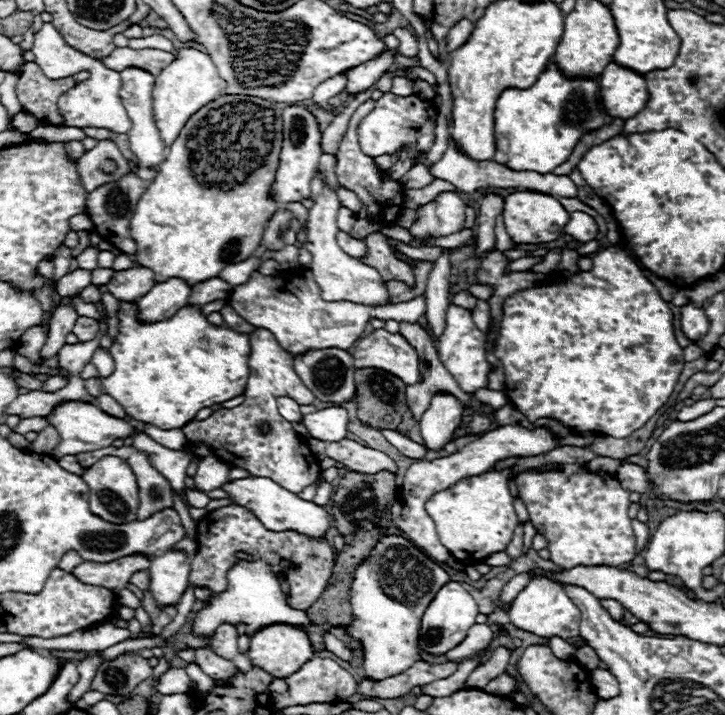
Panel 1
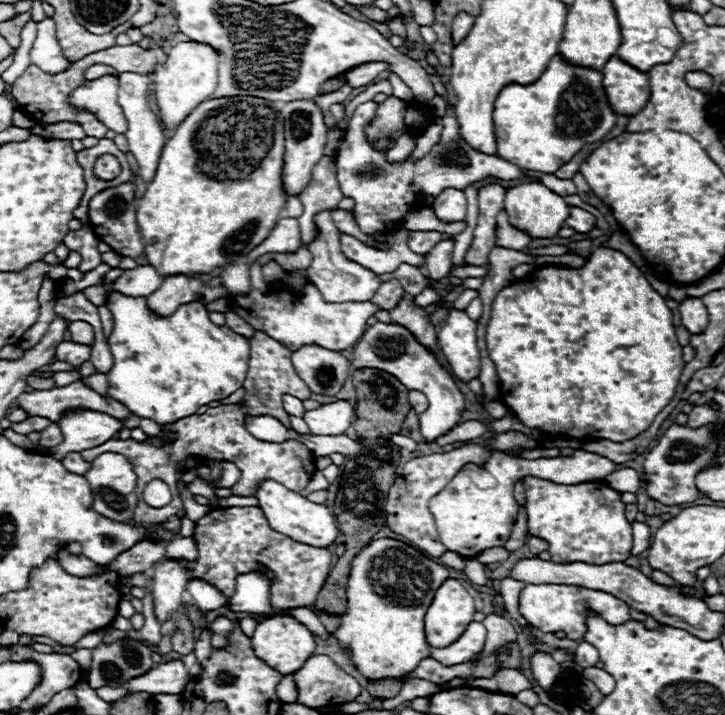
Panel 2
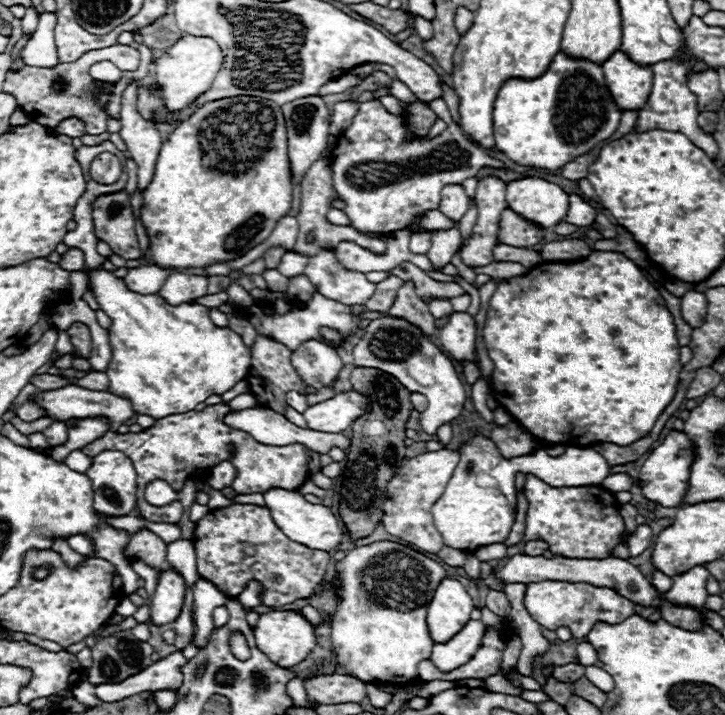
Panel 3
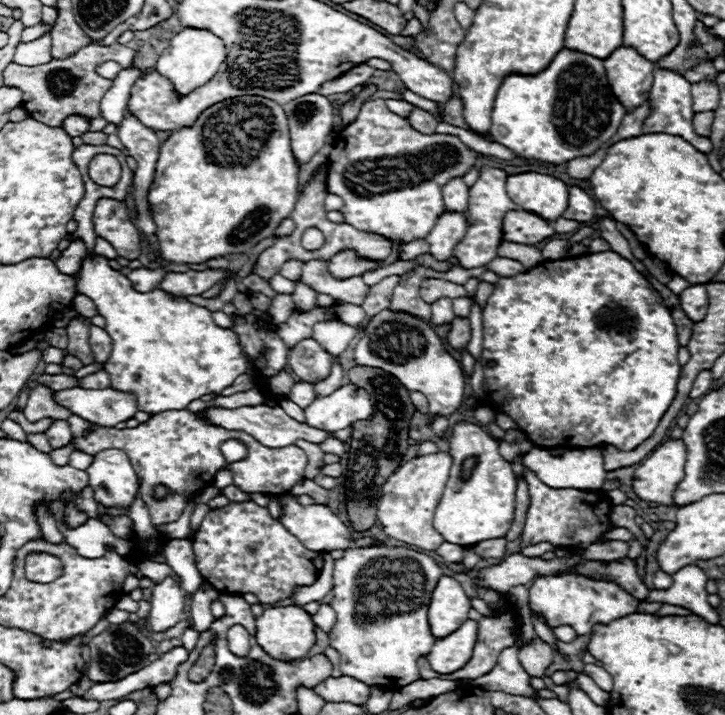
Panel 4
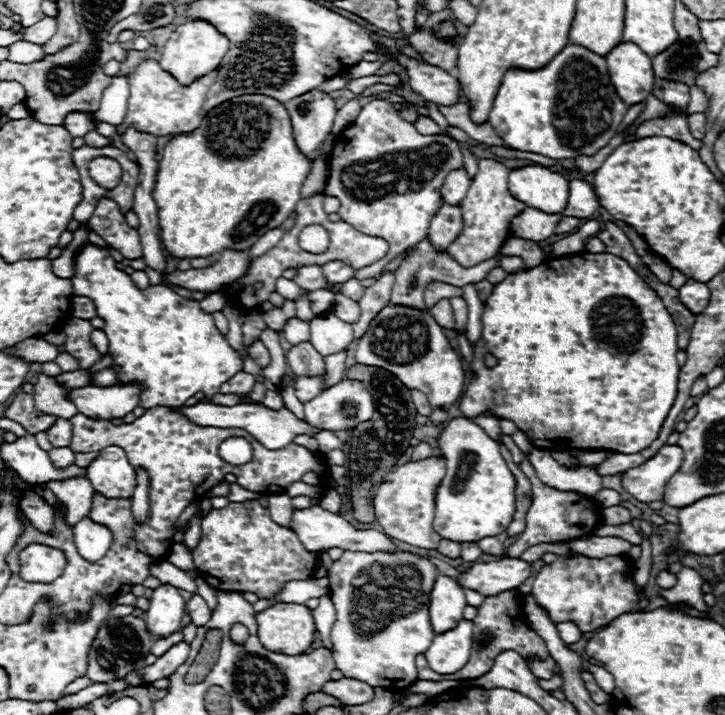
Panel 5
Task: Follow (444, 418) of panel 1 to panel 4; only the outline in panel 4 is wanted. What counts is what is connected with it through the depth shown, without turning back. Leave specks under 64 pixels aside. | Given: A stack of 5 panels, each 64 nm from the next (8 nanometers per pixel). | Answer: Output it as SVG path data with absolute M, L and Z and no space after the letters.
M382 310L376 314L360 336L360 342L354 350L354 360L358 366L382 368L394 374L408 390L422 392L430 402L430 420L436 414L452 414L464 400L466 376L460 362L448 352L444 340L434 330L434 324L412 314L394 310Z

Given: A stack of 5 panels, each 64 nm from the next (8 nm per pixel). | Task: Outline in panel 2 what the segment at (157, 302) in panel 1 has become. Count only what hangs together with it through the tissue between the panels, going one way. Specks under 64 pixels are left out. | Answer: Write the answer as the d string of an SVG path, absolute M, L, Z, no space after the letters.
M168 276L160 290L148 296L148 306L158 314L172 314L178 306L194 302L202 290L200 278L190 276Z

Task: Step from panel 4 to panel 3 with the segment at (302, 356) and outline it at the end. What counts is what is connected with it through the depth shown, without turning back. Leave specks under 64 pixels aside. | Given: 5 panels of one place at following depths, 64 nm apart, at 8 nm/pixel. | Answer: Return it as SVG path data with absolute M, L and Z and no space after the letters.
M318 340L302 342L292 352L290 360L302 382L312 388L330 384L342 368L342 360L338 358L338 354Z

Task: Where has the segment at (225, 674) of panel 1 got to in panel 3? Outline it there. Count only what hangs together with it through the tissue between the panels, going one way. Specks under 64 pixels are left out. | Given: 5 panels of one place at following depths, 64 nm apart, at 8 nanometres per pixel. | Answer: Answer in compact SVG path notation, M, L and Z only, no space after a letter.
M198 580L194 584L194 604L192 604L192 614L194 614L194 638L198 646L204 646L210 630L214 628L212 622L212 610L216 606L222 606L226 600L226 596L208 580Z

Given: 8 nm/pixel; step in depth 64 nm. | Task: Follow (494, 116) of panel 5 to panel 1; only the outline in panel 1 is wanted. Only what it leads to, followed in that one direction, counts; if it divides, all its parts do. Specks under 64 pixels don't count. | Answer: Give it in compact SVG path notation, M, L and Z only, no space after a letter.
M550 58L548 68L540 74L534 86L526 90L508 88L498 96L494 110L494 160L514 170L550 174L556 166L570 158L574 146L584 134L612 124L612 118L598 102L598 90L600 76L566 78L564 72L556 66L554 58Z

